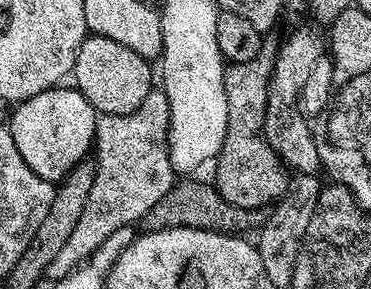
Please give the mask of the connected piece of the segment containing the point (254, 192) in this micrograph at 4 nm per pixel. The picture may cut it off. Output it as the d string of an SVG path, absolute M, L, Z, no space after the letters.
M269 44L262 45L261 55L255 60L250 62L235 62L225 67L225 82L226 82L226 94L227 94L227 132L226 138L223 140L221 151L217 154L215 159L215 165L217 165L217 179L215 179L215 185L217 190L223 196L223 200L227 200L227 204L232 206L238 206L244 210L250 212L257 212L257 209L260 206L267 206L266 208L272 207L276 204L282 197L287 194L287 191L291 186L291 179L289 180L287 173L287 167L280 158L277 157L277 154L274 150L269 147L268 140L265 139L265 113L267 112L267 92L269 91L269 78L273 75L273 60L275 57L274 47L269 47Z

